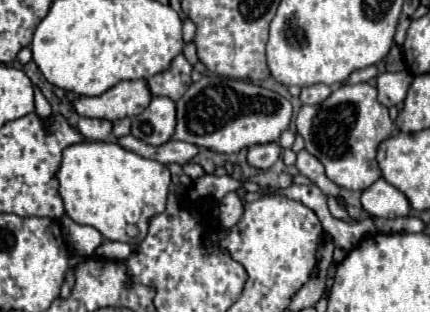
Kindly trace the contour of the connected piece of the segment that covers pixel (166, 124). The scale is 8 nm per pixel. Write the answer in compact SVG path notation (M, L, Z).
M165 96L151 100L143 114L133 118L131 134L145 140L151 146L161 146L171 140L175 132L175 102Z

